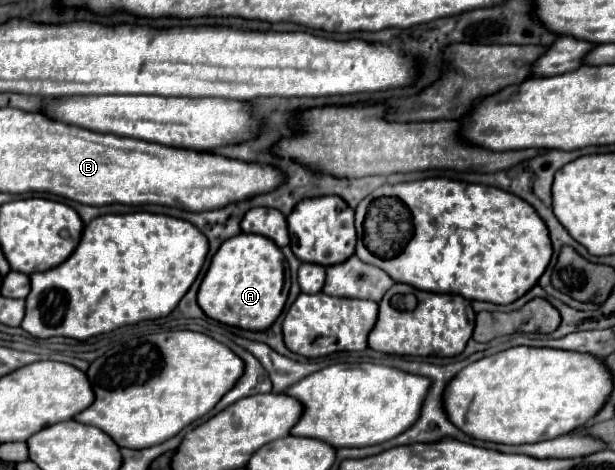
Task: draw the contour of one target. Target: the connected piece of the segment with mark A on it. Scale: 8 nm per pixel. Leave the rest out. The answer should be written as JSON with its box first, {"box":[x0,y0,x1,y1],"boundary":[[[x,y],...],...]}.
{"box":[197,234,289,330],"boundary":[[[237,234],[215,252],[199,286],[197,302],[201,310],[217,322],[245,330],[267,330],[285,308],[289,294],[283,264],[285,256],[271,240],[259,234]]]}

